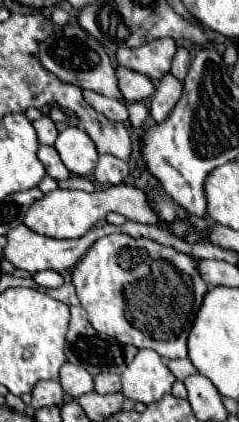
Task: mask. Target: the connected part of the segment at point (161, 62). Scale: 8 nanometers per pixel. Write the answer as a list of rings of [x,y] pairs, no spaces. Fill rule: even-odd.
[[[152,39],[136,49],[120,47],[116,49],[116,59],[122,67],[128,67],[136,73],[142,73],[150,77],[152,81],[158,81],[162,75],[170,71],[172,57],[176,53],[174,39]]]

